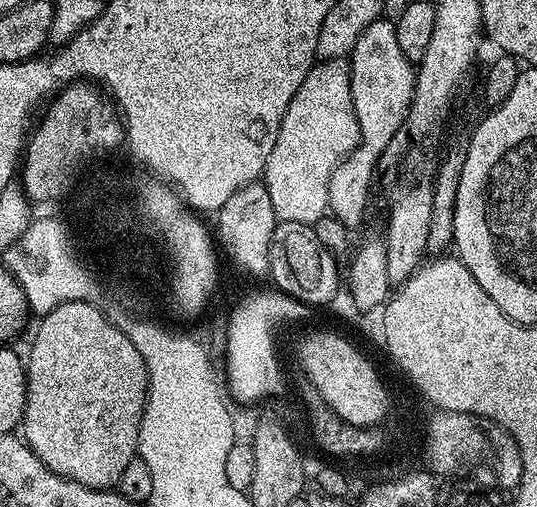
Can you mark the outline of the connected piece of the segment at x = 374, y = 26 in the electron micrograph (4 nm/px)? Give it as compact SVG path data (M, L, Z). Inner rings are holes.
M379 19L371 23L364 30L364 35L356 39L356 47L348 58L352 107L360 123L360 139L354 151L339 163L336 171L332 171L332 179L328 183L329 212L348 227L361 223L366 204L370 201L370 184L374 181L374 172L380 169L382 152L388 143L392 143L392 135L402 129L414 98L415 66L404 55L404 51L400 51L400 43L396 43L394 21L386 20Z

